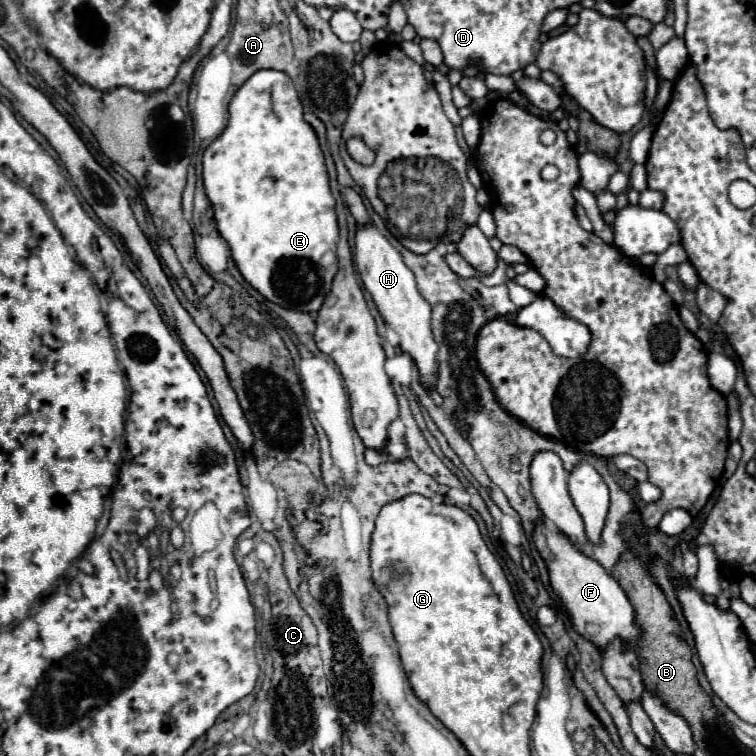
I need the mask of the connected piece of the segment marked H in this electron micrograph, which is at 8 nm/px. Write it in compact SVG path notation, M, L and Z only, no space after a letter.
M375 225L357 227L355 237L355 263L361 273L365 289L371 293L371 299L385 319L385 323L401 337L401 351L411 355L419 369L419 381L427 391L437 387L437 343L431 333L431 305L423 299L415 285L411 269L403 263L397 249L379 233Z

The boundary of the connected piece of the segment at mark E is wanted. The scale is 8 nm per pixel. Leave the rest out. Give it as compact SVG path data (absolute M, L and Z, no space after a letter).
M271 69L257 71L231 97L227 127L203 153L203 183L215 211L217 231L231 245L233 259L245 281L265 299L285 309L319 311L337 273L337 263L321 263L321 257L327 251L337 251L339 227L325 157L313 127L303 119L299 95L287 75Z

